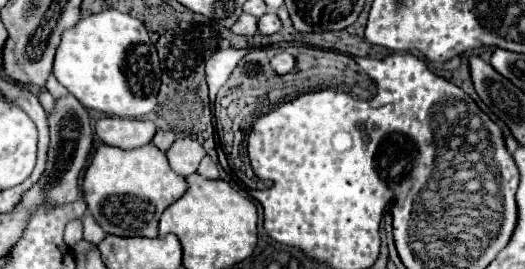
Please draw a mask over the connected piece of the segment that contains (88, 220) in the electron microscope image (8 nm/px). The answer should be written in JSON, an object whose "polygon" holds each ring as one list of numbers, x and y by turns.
{"polygon":[[82,216,82,220,84,220,84,226,86,226,86,230,84,230,84,238,86,240,90,240,90,242,94,242,94,244,100,244,102,240,104,240,104,236,106,236,106,232,96,224,96,220,92,218,92,216]]}

